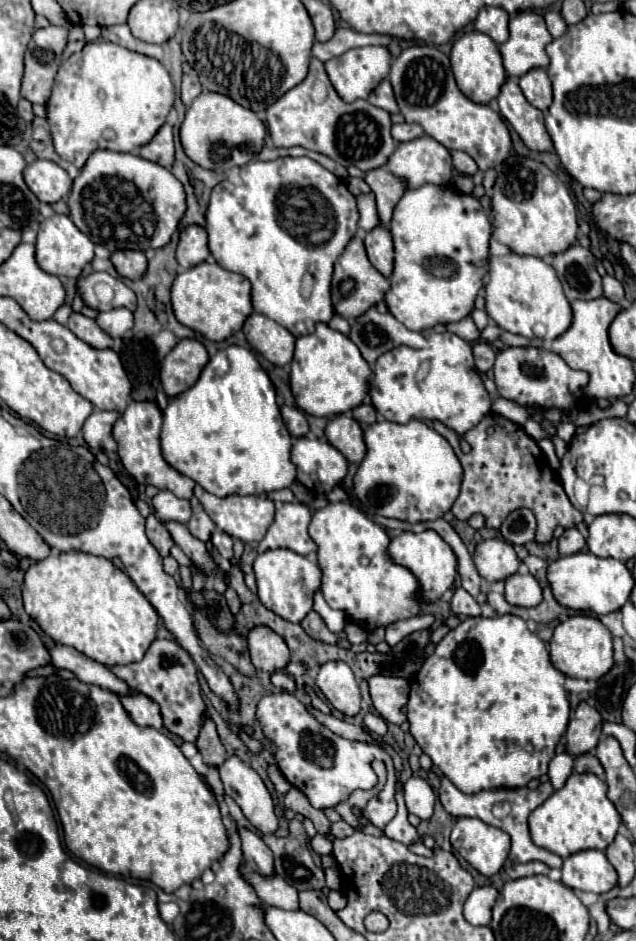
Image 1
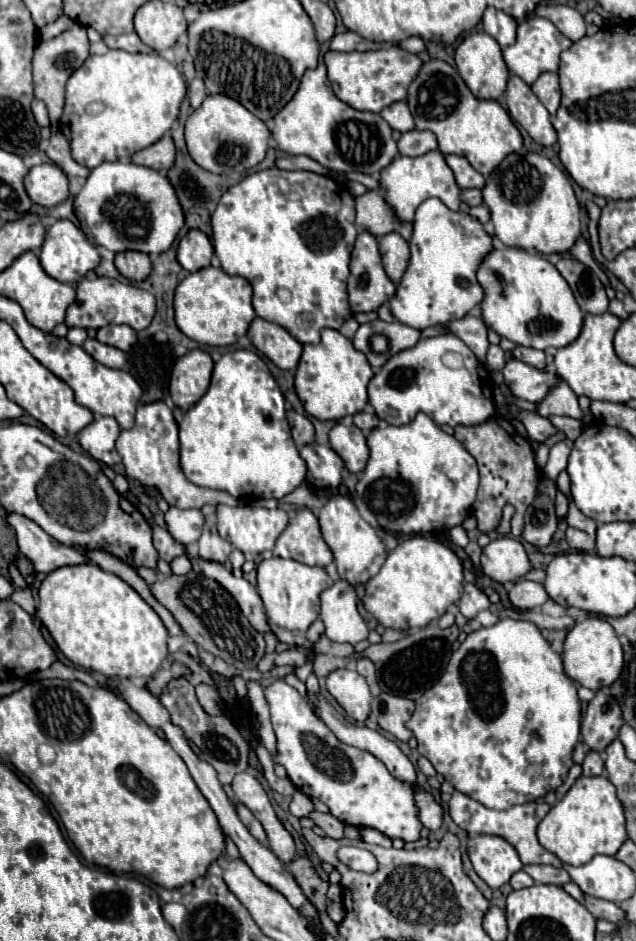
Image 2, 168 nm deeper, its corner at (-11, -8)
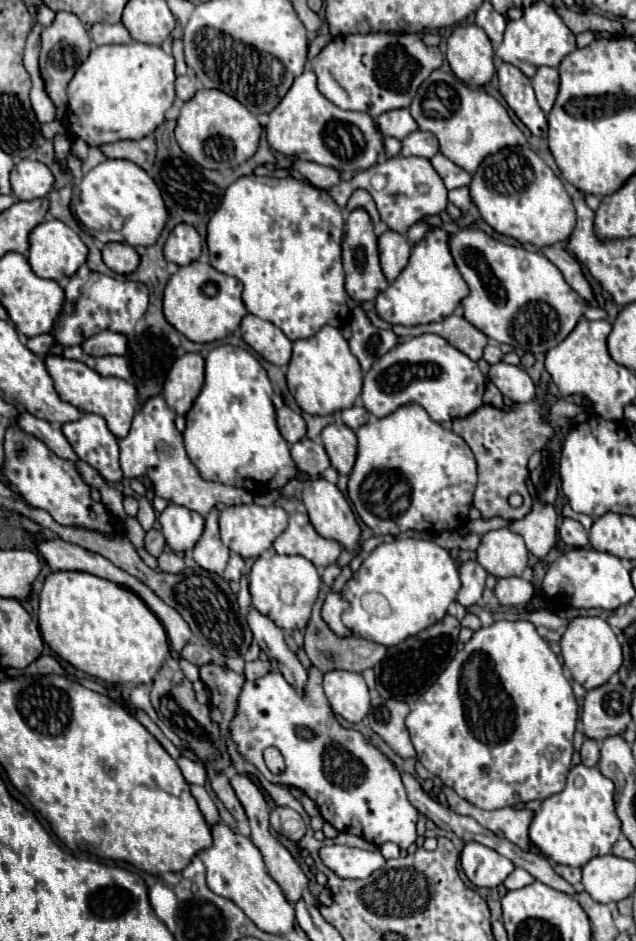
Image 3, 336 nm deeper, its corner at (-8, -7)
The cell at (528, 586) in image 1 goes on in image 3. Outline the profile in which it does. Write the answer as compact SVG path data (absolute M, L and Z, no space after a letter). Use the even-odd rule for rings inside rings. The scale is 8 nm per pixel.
M504 577L504 579L496 581L494 595L500 605L516 607L516 605L524 605L532 599L534 587L530 581L526 581L522 577Z

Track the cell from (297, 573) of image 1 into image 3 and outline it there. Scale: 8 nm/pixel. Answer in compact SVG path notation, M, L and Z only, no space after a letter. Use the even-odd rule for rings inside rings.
M272 555L270 559L258 557L252 565L248 581L252 605L256 611L268 615L268 619L272 619L282 629L304 631L322 585L316 567L308 559L300 555Z

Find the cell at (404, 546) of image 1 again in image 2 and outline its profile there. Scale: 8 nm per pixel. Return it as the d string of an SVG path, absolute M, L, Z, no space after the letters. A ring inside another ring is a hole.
M416 534L391 550L379 574L365 584L363 608L385 628L421 628L441 618L461 598L461 592L463 566L457 554L441 540Z

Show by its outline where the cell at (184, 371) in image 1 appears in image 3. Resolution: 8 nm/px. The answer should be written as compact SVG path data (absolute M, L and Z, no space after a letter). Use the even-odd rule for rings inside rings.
M198 353L180 357L164 383L164 399L176 415L186 415L204 383L204 359Z

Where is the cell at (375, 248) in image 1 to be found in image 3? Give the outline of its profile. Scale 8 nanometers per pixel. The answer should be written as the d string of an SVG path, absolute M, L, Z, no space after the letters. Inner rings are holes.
M390 229L378 237L378 249L380 249L382 271L386 279L392 283L400 275L400 271L408 265L412 249L404 235Z

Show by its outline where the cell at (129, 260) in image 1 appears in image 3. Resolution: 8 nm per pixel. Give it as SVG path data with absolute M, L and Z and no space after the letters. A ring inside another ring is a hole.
M106 243L102 247L102 259L106 263L106 267L110 267L112 271L120 273L120 275L128 275L132 271L136 271L140 257L134 251L134 247L124 245L124 243Z

